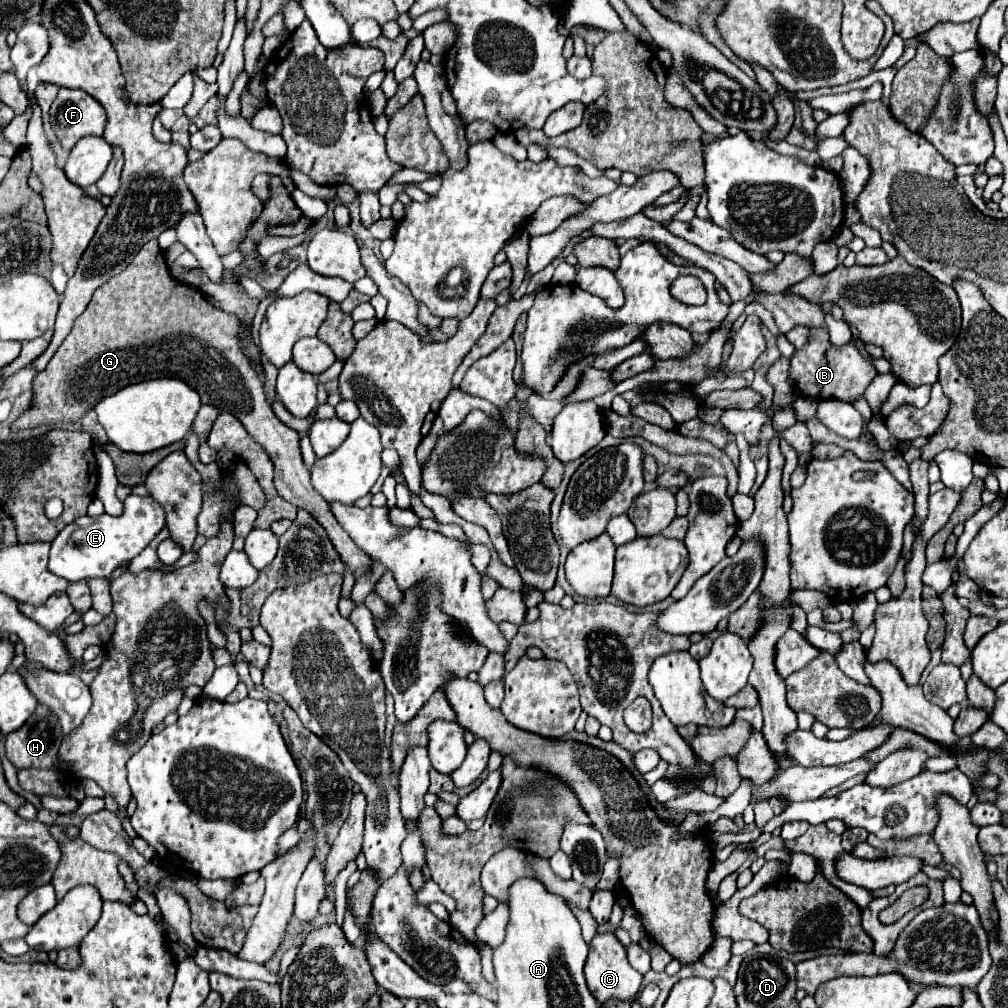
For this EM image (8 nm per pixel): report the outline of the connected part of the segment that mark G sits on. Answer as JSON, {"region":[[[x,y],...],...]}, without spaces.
{"region":[[[149,240],[139,254],[131,260],[131,264],[117,276],[113,276],[107,284],[95,290],[93,300],[89,302],[87,310],[77,318],[71,334],[65,338],[65,344],[61,344],[59,352],[51,358],[47,368],[39,372],[33,378],[33,400],[29,410],[25,410],[11,426],[11,430],[27,430],[41,424],[67,424],[67,422],[79,422],[101,398],[111,396],[119,392],[121,388],[129,384],[137,384],[143,380],[153,378],[177,378],[187,382],[199,396],[203,404],[215,406],[221,412],[229,412],[241,420],[249,436],[257,440],[263,450],[271,456],[275,464],[275,488],[281,498],[291,502],[297,508],[309,510],[309,514],[325,528],[329,540],[337,548],[337,554],[341,556],[343,564],[353,570],[355,574],[365,574],[371,570],[373,560],[353,544],[349,534],[339,526],[335,520],[329,504],[321,500],[321,496],[313,490],[309,482],[309,468],[305,466],[301,458],[299,448],[299,434],[285,426],[273,412],[271,404],[267,402],[263,394],[263,384],[257,378],[251,362],[239,348],[237,340],[237,324],[239,318],[235,314],[227,314],[215,306],[211,306],[205,298],[205,294],[197,288],[183,286],[183,282],[175,280],[169,274],[169,266],[165,262],[165,256],[159,248],[157,240]]]}

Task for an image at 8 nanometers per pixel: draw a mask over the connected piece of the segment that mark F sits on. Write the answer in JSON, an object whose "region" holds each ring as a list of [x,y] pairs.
{"region":[[[61,88],[51,104],[51,126],[65,150],[83,136],[101,136],[105,130],[103,106],[81,90]]]}

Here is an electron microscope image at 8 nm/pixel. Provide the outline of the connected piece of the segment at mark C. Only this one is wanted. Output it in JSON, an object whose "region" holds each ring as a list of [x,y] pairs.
{"region":[[[605,932],[597,934],[591,944],[589,944],[589,956],[585,962],[585,978],[587,978],[587,988],[595,996],[599,1004],[607,1000],[633,1000],[639,992],[643,976],[633,970],[627,962],[627,952],[621,946],[621,942],[615,938],[615,934]]]}

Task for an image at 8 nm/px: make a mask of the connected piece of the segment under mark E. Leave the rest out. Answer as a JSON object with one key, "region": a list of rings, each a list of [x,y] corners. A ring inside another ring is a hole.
{"region":[[[129,494],[123,500],[123,514],[111,516],[79,516],[73,524],[67,524],[51,544],[49,570],[69,582],[83,578],[107,578],[121,562],[135,558],[161,530],[165,528],[165,512],[153,498]]]}

